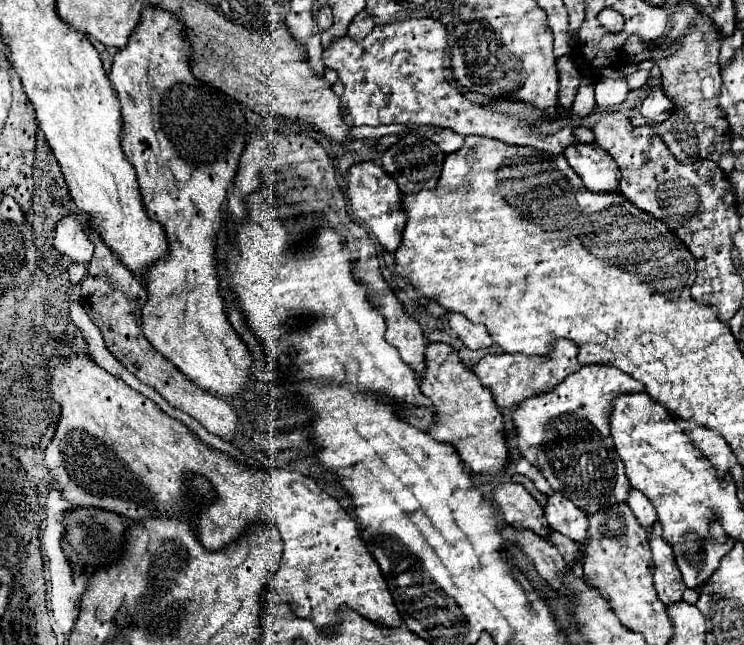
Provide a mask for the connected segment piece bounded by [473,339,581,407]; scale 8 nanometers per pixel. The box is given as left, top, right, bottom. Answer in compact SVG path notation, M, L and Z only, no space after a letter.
M557 339L551 345L551 351L545 355L509 355L509 353L489 353L485 355L477 367L473 369L473 373L479 377L479 381L493 391L493 399L499 407L513 407L517 403L521 403L523 399L535 395L535 393L543 393L551 387L555 387L557 383L561 383L567 375L575 373L581 369L579 361L577 361L577 353L579 347L567 339Z

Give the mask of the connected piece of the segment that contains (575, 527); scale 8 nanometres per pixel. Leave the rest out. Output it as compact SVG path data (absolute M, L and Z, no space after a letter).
M559 491L547 495L547 505L543 507L543 511L551 529L567 535L573 541L585 543L587 515L579 507L575 507L565 495L559 495Z

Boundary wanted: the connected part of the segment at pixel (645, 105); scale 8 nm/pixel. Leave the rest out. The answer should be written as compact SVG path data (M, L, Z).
M651 91L647 99L641 103L639 111L649 123L661 123L671 115L673 101L663 95L663 91Z

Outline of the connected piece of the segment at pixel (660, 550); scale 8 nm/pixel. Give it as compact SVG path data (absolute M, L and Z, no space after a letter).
M655 523L651 527L649 545L651 545L651 553L653 553L653 565L655 565L653 581L655 581L655 589L657 589L659 599L665 605L681 601L681 595L685 591L685 583L683 583L679 567L675 563L673 547L659 533L659 523Z

